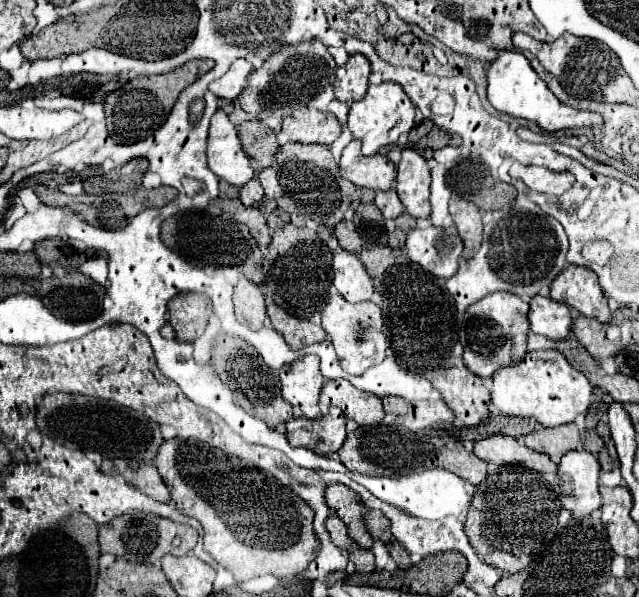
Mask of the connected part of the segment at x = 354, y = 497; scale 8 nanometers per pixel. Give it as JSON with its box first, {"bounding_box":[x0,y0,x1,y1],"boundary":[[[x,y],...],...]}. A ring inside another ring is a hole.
{"bounding_box":[325,483,373,549],"boundary":[[[333,483],[327,487],[325,491],[325,499],[329,509],[341,517],[345,521],[345,525],[349,527],[349,535],[363,547],[363,549],[371,549],[373,545],[373,537],[369,535],[365,523],[363,523],[363,511],[365,505],[361,501],[361,497],[347,485],[343,483]]]}

